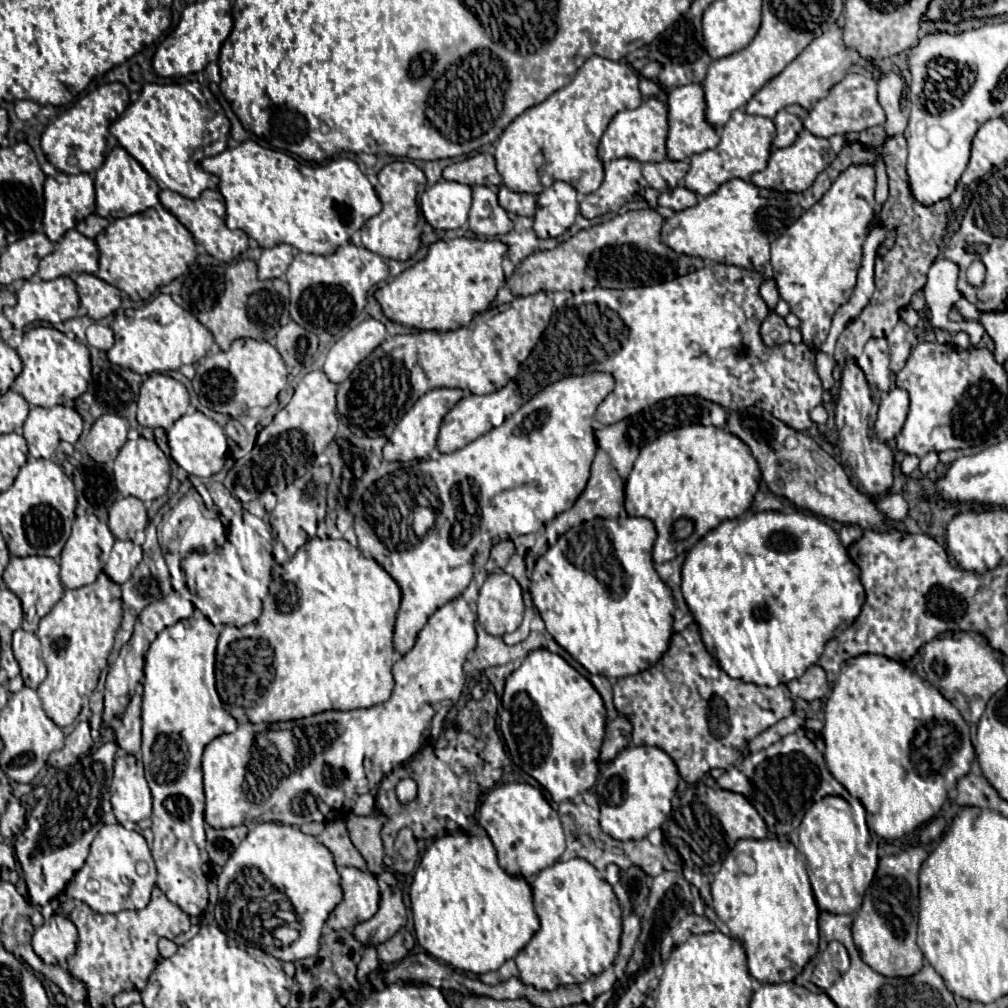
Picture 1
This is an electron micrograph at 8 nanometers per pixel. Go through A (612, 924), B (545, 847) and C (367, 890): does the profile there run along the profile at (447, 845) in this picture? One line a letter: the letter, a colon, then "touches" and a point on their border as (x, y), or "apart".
A: touches (536, 915)
B: touches (503, 867)
C: apart

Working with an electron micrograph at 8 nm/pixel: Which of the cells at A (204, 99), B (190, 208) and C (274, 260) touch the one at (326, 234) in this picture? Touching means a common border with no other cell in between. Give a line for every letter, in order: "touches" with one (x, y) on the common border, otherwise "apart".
A: touches (209, 171)
B: touches (225, 215)
C: touches (281, 243)

